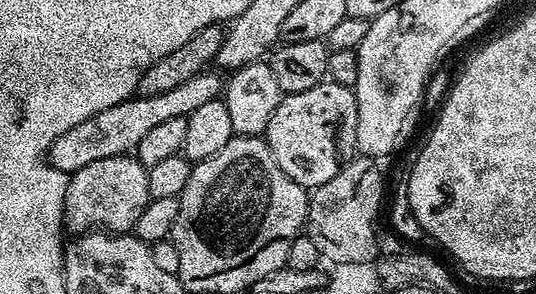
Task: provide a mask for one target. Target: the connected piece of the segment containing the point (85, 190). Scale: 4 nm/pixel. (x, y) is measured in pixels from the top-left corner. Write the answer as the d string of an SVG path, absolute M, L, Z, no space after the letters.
M131 154L100 158L70 173L65 190L63 223L66 231L71 234L96 230L127 234L134 229L137 218L141 218L141 210L145 210L150 200L149 174L140 160Z

